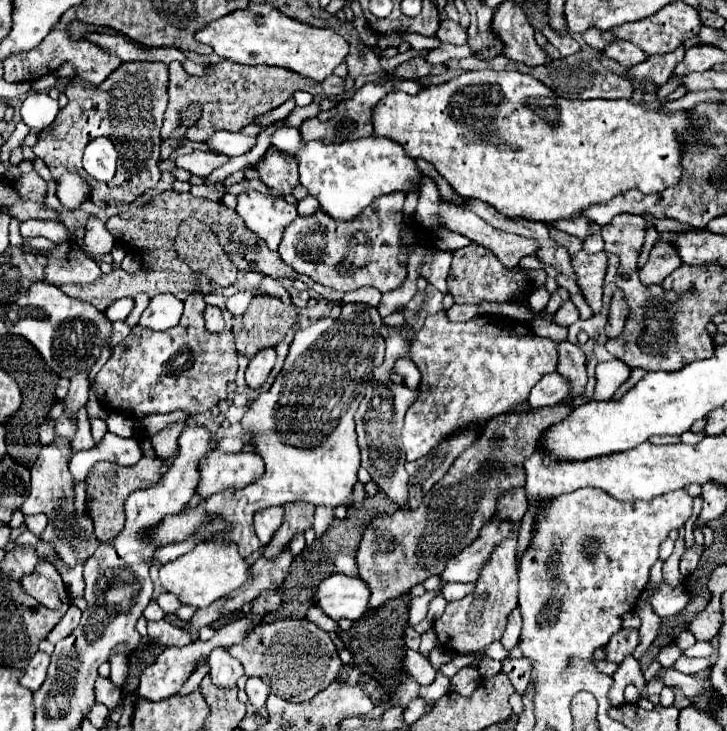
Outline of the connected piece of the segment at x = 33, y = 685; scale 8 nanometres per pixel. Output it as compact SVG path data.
M37 652L37 654L31 658L31 662L29 662L29 666L27 666L27 670L25 670L25 676L21 678L21 686L29 688L31 692L39 690L41 684L43 684L43 680L45 680L48 666L49 656L43 654L43 652Z

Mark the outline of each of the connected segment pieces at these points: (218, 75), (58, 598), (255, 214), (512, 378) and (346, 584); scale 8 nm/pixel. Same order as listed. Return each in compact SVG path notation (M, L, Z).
M223 60L221 64L209 66L211 72L207 76L191 76L187 74L179 62L169 64L169 106L167 106L167 120L163 124L161 136L171 138L171 134L179 126L179 112L187 108L189 104L203 106L201 120L187 128L187 138L191 142L205 142L211 138L217 130L227 132L241 132L241 128L255 122L255 118L271 112L279 104L283 104L293 92L305 90L311 94L327 94L337 96L343 92L343 78L329 76L323 82L315 82L307 76L299 76L297 72L291 72L287 68L279 66L243 66L229 60Z
M41 562L39 568L33 574L23 576L19 584L29 596L33 596L39 604L51 610L59 610L61 614L65 614L67 608L71 606L67 588L59 572L55 572L55 566L51 566L51 562Z
M247 190L237 196L237 214L271 250L277 250L287 224L297 218L297 208L285 200L273 200L257 190Z
M439 312L435 316L427 316L425 326L415 334L411 360L421 372L421 382L419 398L405 414L401 442L407 460L417 460L431 452L431 448L435 448L435 444L439 444L447 436L469 428L471 424L483 428L493 416L511 412L519 404L523 404L537 380L557 370L557 344L547 338L535 336L529 326L519 320L483 314L469 322L451 322L447 320L445 312Z
M331 574L323 580L315 592L315 606L323 610L331 620L343 618L359 620L365 614L369 600L369 588L361 578L345 574Z

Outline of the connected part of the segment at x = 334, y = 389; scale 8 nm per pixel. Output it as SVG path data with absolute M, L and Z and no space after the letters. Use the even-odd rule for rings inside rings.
M343 304L343 312L339 320L333 318L321 318L313 322L311 326L297 330L295 340L291 344L289 356L285 360L283 370L275 378L269 392L263 392L253 404L249 404L241 424L247 436L255 438L255 452L265 460L265 472L259 476L253 484L245 486L243 490L237 490L235 496L229 492L211 496L205 504L199 504L195 508L189 508L181 514L167 516L159 528L153 530L153 540L157 546L165 546L169 542L181 542L193 534L195 528L207 526L213 518L221 516L229 520L235 530L231 532L217 532L215 536L225 536L227 542L235 542L239 546L239 554L243 558L249 558L255 550L261 548L255 530L253 530L253 514L259 508L269 506L281 506L287 502L311 502L311 504L323 504L323 506L349 506L351 488L357 482L357 470L359 470L359 446L357 446L357 432L353 414L363 400L363 384L369 382L373 376L373 348L375 348L375 328L381 328L381 316L373 306L363 304Z

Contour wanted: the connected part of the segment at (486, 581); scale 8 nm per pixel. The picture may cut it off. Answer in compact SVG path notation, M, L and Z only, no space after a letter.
M511 534L499 546L495 546L487 566L481 570L477 580L475 594L465 596L463 600L449 602L443 616L433 622L433 630L445 650L457 654L485 654L485 648L495 640L501 640L507 616L515 610L518 604L518 568L515 562L517 536Z

